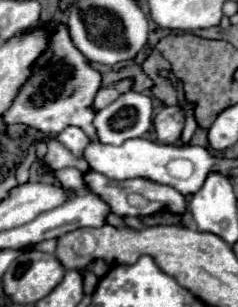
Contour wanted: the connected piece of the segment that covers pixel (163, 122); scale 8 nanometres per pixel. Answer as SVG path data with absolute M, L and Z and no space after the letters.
M178 105L164 107L154 119L158 141L164 145L174 145L180 139L182 127L184 127L184 111Z

